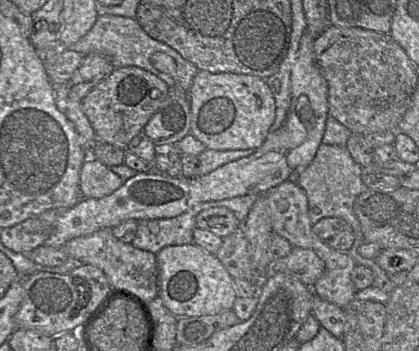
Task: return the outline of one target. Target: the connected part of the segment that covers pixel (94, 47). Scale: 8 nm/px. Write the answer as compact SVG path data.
M98 16L92 28L69 48L83 56L87 54L100 54L110 63L112 69L135 66L152 73L162 79L172 89L175 86L175 80L172 76L157 70L150 62L150 57L155 52L163 52L171 56L176 63L177 76L180 80L181 88L188 92L194 76L199 69L191 62L184 59L176 50L167 44L151 38L140 26L136 19L121 16Z

